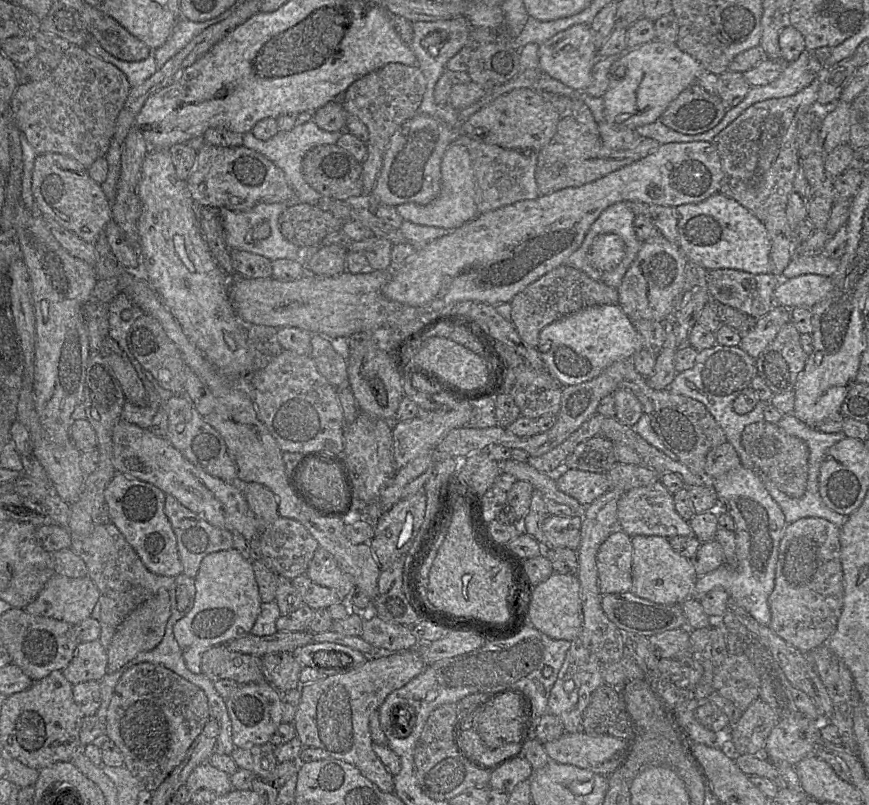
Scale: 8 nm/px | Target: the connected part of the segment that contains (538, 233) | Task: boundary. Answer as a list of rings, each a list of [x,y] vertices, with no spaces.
[[[671,142],[646,157],[624,166],[600,179],[579,187],[568,187],[536,199],[518,201],[482,214],[449,234],[417,246],[416,252],[400,266],[392,266],[392,277],[382,288],[390,300],[410,306],[440,311],[465,300],[489,305],[510,302],[529,284],[547,272],[566,264],[567,259],[582,245],[594,221],[610,205],[618,202],[642,202],[677,207],[698,203],[720,192],[723,170],[720,156],[712,142]]]

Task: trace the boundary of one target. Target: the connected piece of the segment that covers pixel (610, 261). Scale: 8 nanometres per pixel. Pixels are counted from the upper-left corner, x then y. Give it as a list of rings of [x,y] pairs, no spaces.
[[[601,234],[597,236],[587,253],[588,263],[601,272],[616,268],[625,254],[625,243],[617,234]]]

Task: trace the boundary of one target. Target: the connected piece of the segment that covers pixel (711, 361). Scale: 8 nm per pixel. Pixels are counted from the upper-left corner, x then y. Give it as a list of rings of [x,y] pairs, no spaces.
[[[717,343],[711,348],[699,351],[693,368],[677,373],[667,389],[702,402],[725,432],[727,441],[734,447],[742,465],[759,476],[753,469],[751,457],[742,445],[742,433],[746,426],[764,420],[764,409],[770,402],[760,401],[751,412],[744,415],[736,413],[733,409],[735,399],[744,389],[750,387],[757,374],[755,362],[756,360],[740,346],[724,346]]]

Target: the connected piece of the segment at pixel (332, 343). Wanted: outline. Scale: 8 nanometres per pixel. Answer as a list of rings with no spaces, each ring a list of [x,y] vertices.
[[[311,333],[311,358],[318,371],[335,388],[350,387],[347,374],[348,340],[331,340]]]

